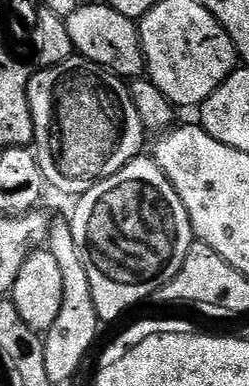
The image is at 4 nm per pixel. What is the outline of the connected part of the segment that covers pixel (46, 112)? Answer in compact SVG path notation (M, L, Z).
M72 56L56 66L36 69L27 85L27 99L35 129L33 149L39 156L44 183L50 189L52 186L63 194L78 196L140 157L145 127L131 99L128 83L96 62Z

